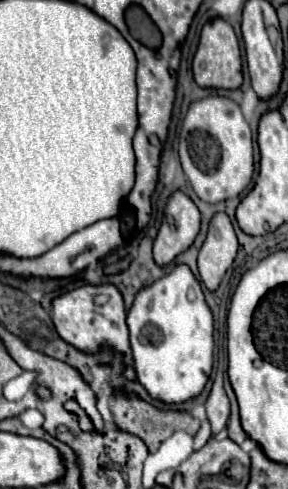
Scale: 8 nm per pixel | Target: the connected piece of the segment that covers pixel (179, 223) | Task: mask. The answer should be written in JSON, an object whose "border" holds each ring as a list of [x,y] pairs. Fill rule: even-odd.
{"border":[[[180,190],[174,192],[174,194],[170,196],[168,204],[166,204],[164,220],[162,220],[162,226],[160,226],[158,236],[156,236],[156,240],[154,240],[154,262],[156,262],[160,268],[168,266],[178,254],[186,252],[186,250],[194,244],[198,232],[200,232],[200,212],[198,212],[198,208],[194,206],[194,202],[192,202],[184,192],[180,192]]]}

